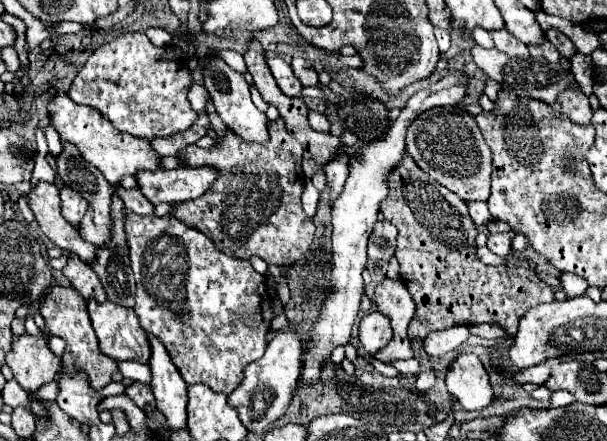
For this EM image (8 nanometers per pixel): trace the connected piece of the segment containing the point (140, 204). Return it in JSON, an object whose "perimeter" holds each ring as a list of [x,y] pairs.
{"perimeter":[[[118,186],[116,192],[118,192],[118,196],[122,198],[122,202],[124,202],[124,206],[126,206],[128,210],[132,210],[132,212],[136,212],[136,214],[140,214],[140,216],[150,216],[150,214],[154,214],[154,208],[156,208],[156,206],[152,206],[152,202],[148,202],[148,200],[140,194],[138,188],[134,188],[134,190],[124,190],[122,186]]]}

